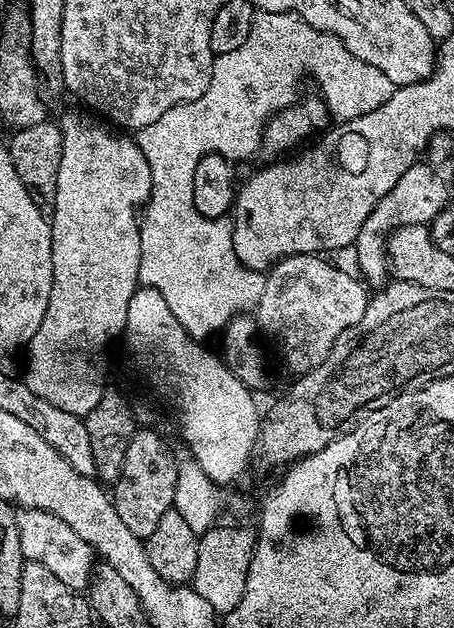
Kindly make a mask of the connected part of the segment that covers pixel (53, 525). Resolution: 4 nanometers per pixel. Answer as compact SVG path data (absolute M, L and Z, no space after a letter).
M26 507L16 511L18 525L18 541L25 560L38 565L46 565L62 585L66 585L74 593L80 593L92 582L94 570L94 552L92 547L62 521L62 517L54 517L54 513Z

